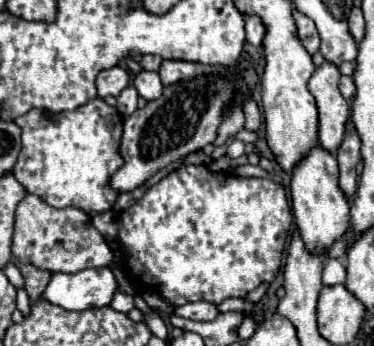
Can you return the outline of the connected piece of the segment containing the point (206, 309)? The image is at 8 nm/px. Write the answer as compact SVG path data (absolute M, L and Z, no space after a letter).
M198 301L198 303L186 303L186 305L180 305L180 307L174 307L172 315L194 319L194 321L212 321L218 315L218 309L216 309L214 303Z

